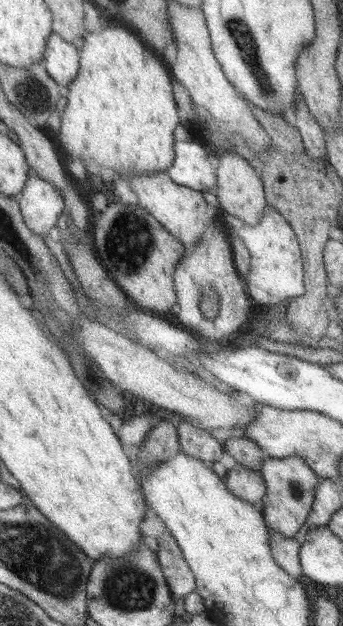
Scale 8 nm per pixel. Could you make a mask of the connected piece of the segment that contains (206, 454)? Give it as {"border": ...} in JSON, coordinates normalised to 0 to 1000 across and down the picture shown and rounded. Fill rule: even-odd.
{"border":[[[525,673],[513,687],[519,687],[528,719],[542,727],[577,732],[603,741],[641,736],[653,727],[653,711],[624,701],[606,688],[566,682],[542,673]]]}

